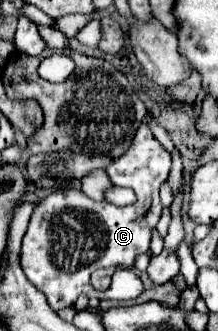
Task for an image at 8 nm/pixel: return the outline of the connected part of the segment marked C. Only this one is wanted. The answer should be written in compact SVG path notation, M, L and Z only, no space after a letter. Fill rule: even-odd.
M143 123L135 133L131 147L111 161L109 179L119 187L131 187L137 195L133 205L117 207L107 201L93 201L79 189L53 191L37 203L29 229L23 237L21 267L27 279L49 297L49 305L59 311L75 305L81 293L91 295L91 273L101 267L133 267L137 255L147 253L153 229L161 217L159 189L167 181L171 169L171 153L153 137ZM61 265L61 269L57 267ZM51 273L51 277L49 277Z

